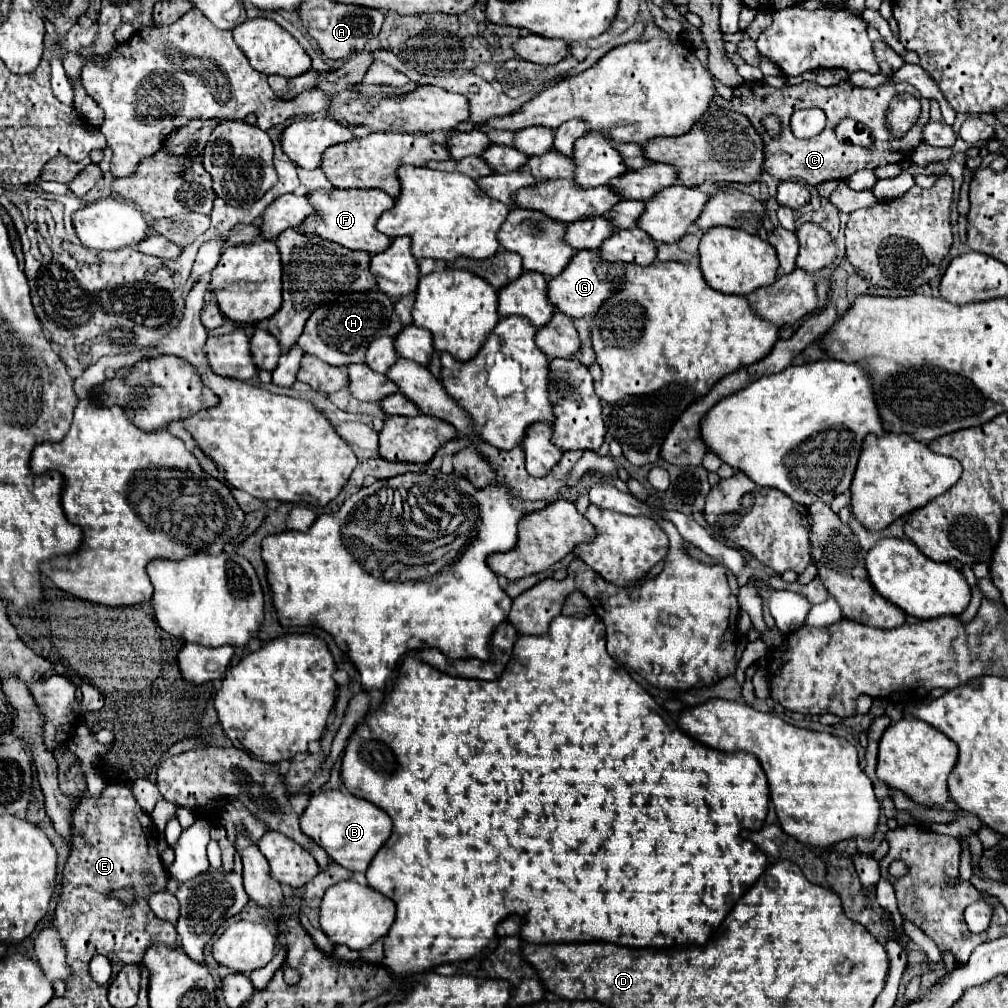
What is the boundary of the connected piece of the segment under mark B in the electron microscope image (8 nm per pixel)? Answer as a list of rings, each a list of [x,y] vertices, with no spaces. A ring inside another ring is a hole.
[[[317,791],[311,795],[299,821],[301,831],[323,847],[335,863],[349,871],[367,871],[375,853],[383,847],[393,831],[393,821],[383,813],[383,809],[343,791]]]

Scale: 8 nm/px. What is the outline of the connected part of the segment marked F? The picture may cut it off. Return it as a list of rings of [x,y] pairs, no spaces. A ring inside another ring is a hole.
[[[317,189],[313,193],[309,191],[307,199],[313,205],[313,213],[307,215],[307,219],[299,225],[299,231],[303,235],[317,235],[317,237],[333,241],[337,245],[343,245],[351,251],[367,251],[369,255],[375,255],[389,247],[391,239],[375,229],[375,223],[381,217],[381,213],[391,209],[395,203],[395,199],[389,197],[385,191],[379,191],[379,189],[331,189],[327,193],[323,189]]]

